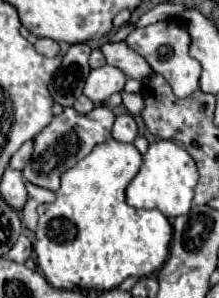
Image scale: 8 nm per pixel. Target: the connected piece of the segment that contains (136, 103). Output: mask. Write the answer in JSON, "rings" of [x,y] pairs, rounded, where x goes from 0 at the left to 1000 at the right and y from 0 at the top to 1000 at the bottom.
{"rings":[[[553,312],[562,319],[562,352],[580,359],[580,372],[598,386],[644,386],[644,372],[662,366],[662,339],[644,319],[598,319],[598,312]]]}

